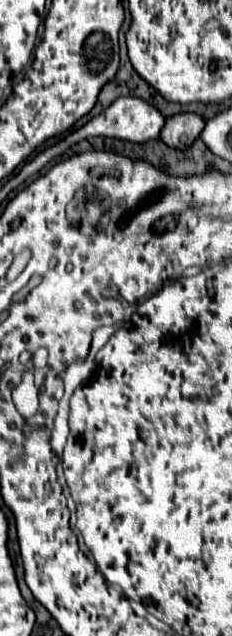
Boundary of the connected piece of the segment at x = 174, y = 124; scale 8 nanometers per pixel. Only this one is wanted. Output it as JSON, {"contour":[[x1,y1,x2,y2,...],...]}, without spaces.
{"contour":[[179,113,165,121,161,129,161,141,173,149,187,149,205,127,205,119,197,113]]}

